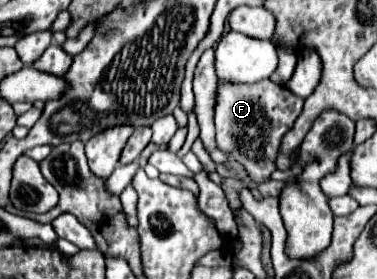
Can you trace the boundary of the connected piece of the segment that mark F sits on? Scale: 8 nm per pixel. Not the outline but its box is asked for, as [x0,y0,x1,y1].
[216,81,302,183]

